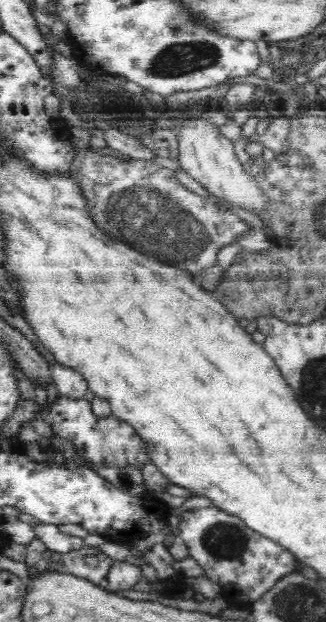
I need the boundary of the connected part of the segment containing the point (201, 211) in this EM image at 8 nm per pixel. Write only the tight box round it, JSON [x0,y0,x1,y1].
[69,149,250,276]

